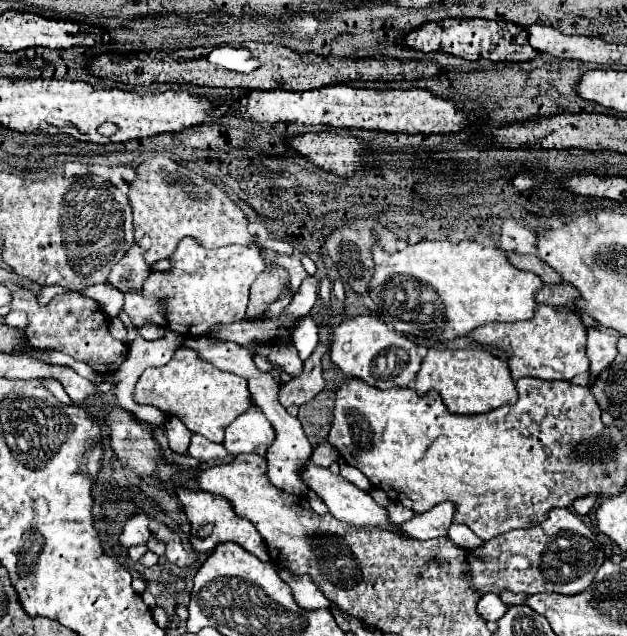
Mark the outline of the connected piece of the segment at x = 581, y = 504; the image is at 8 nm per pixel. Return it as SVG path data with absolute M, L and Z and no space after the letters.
M589 495L589 497L583 497L583 499L575 499L575 503L573 503L573 511L577 513L577 515L589 515L589 511L593 509L593 505L595 505L595 501L597 501L597 497L593 495Z

